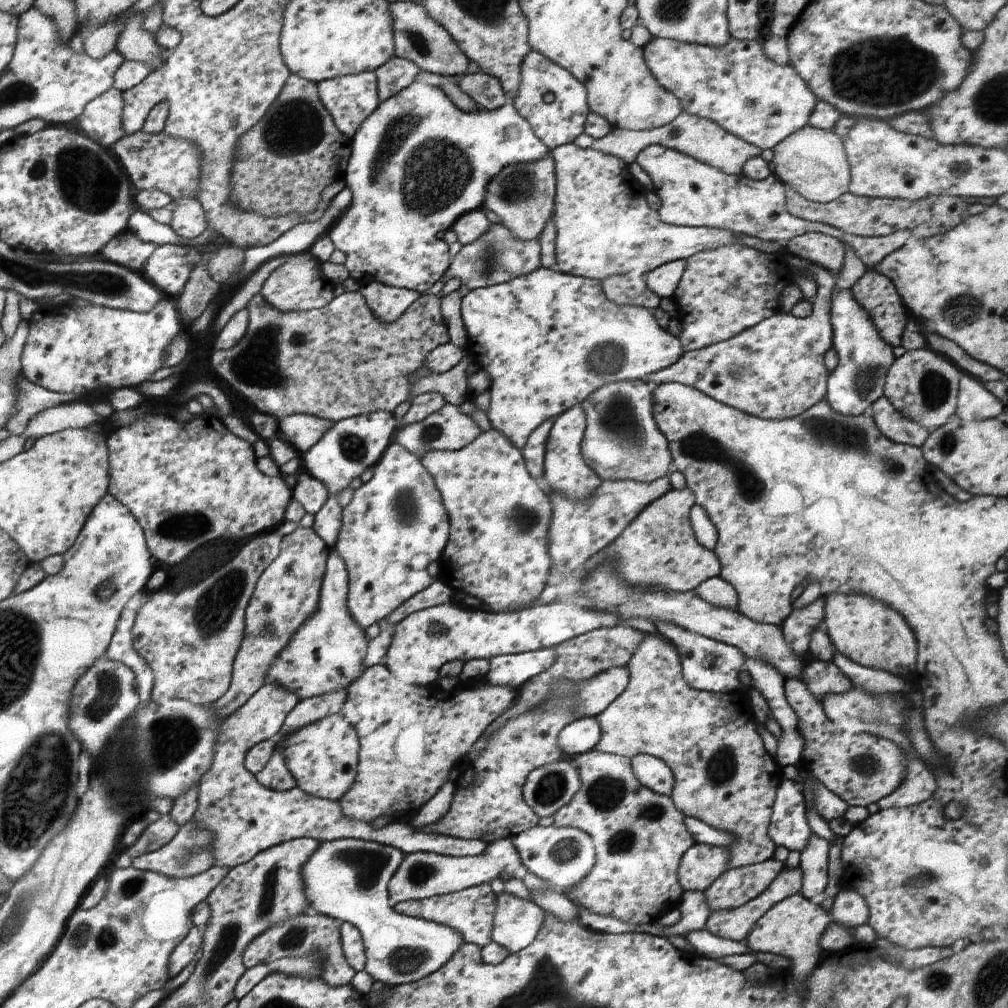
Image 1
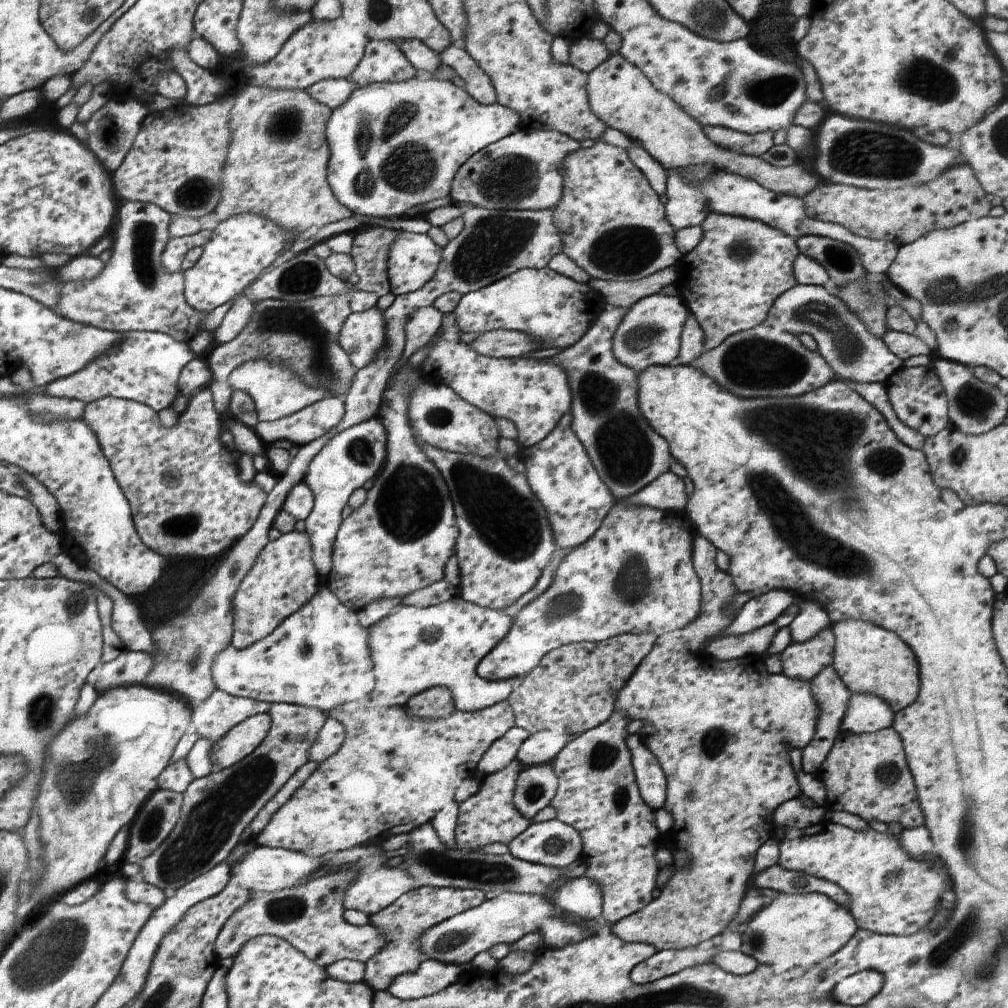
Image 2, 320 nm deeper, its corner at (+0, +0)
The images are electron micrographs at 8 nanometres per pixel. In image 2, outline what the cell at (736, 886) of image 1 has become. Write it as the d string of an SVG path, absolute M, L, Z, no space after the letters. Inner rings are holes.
M778 863L752 876L752 882L756 888L770 888L791 895L820 893L836 904L849 908L850 897L838 884L806 873L786 870Z

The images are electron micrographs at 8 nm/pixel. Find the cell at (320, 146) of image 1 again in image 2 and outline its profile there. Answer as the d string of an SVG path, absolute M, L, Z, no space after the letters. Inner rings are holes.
M244 84L231 108L232 143L221 182L221 200L210 216L216 224L240 213L258 213L284 227L295 240L310 227L320 227L352 216L332 194L326 180L329 148L325 124L331 108L316 102L306 90L271 89Z

